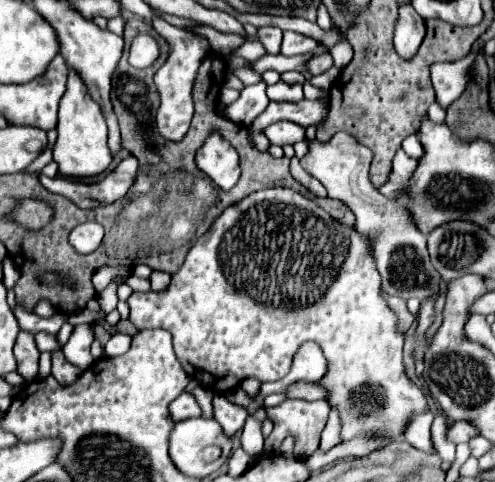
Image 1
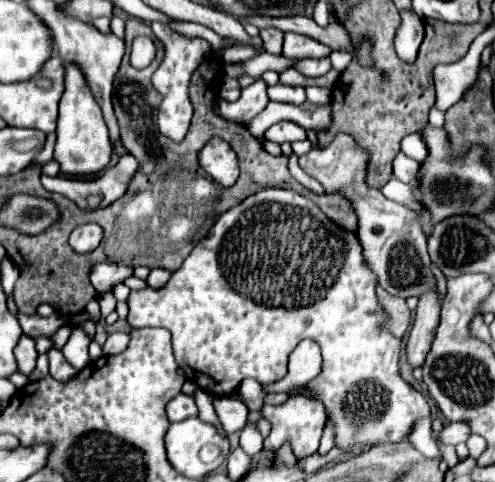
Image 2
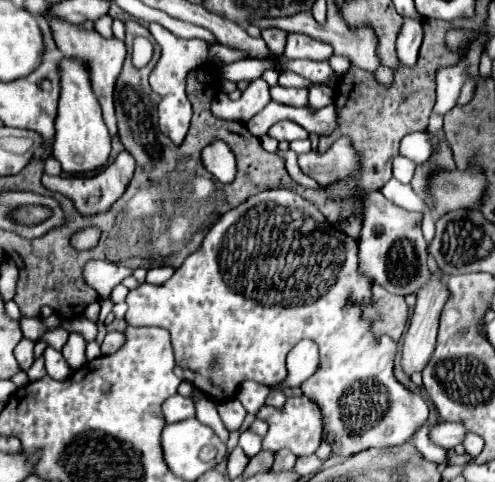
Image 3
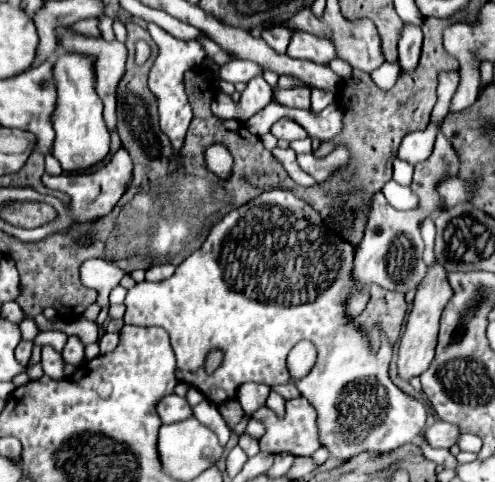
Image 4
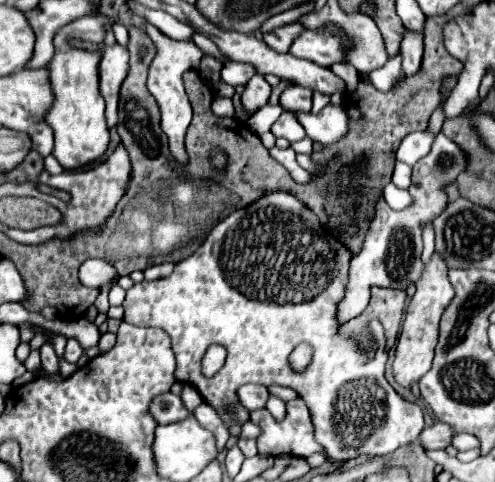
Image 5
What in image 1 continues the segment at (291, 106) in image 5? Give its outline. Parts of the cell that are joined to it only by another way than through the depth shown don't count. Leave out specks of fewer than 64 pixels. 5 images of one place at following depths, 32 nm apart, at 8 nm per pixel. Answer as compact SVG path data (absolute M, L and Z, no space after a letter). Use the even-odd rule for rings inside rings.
M278 82L274 86L268 86L268 98L274 102L300 102L304 100L304 92L300 84L288 86L284 82Z

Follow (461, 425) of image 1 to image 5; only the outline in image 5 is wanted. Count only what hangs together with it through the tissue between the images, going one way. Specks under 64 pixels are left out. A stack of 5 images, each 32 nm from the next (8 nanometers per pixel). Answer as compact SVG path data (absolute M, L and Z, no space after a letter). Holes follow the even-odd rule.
M274 192L262 196L246 208L236 210L232 216L219 222L194 254L174 266L174 272L170 276L134 284L126 292L126 300L122 305L123 320L134 326L162 328L170 336L176 356L176 380L194 384L204 402L214 408L226 428L248 422L248 410L238 400L240 386L278 384L296 390L298 396L306 402L314 424L314 440L336 462L346 462L362 454L386 456L400 446L416 442L418 434L420 446L424 450L446 448L452 438L452 428L440 422L424 428L424 412L420 404L406 402L386 382L386 350L380 350L378 356L368 358L354 338L338 336L334 310L336 300L340 300L346 286L348 264L350 252L318 224L318 218L308 212L304 204L300 204L292 194ZM214 342L222 344L228 350L228 356L222 370L206 380L200 374L200 360L206 348ZM302 342L312 344L314 354L312 362L302 372L296 372L290 366L290 354Z

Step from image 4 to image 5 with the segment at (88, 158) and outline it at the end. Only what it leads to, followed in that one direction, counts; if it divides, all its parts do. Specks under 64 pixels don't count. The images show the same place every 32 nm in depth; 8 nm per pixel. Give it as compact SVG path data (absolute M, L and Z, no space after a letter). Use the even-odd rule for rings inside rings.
M68 48L56 52L48 64L50 84L54 92L54 102L46 112L46 124L54 132L54 150L52 156L66 168L74 170L88 162L94 162L108 148L110 136L104 116L104 98L100 94L100 50L82 50Z

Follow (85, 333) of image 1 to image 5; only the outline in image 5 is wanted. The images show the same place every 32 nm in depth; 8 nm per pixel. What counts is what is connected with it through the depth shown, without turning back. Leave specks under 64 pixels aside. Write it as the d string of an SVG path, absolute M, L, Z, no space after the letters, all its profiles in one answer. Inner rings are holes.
M70 338L68 340L68 344L66 344L66 352L64 352L64 356L66 356L66 360L68 362L72 362L72 364L76 364L78 362L78 358L84 354L84 350L80 348L80 344L74 340L74 338Z

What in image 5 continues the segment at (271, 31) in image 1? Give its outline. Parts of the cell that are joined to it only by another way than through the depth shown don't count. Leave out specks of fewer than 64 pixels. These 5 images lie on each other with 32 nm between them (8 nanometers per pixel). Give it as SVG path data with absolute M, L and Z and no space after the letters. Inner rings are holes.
M286 24L284 28L280 28L278 32L272 32L272 34L264 34L264 42L276 50L276 52L288 52L292 42L304 32L304 24Z

